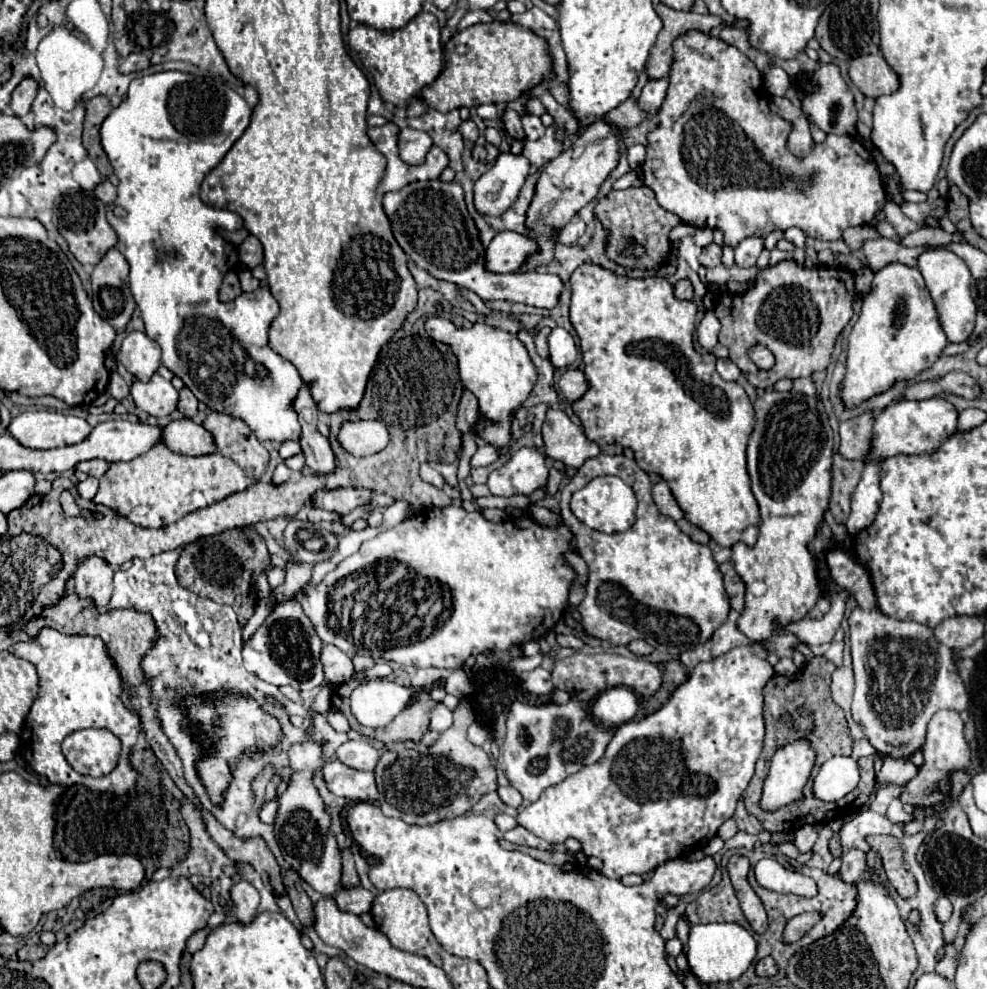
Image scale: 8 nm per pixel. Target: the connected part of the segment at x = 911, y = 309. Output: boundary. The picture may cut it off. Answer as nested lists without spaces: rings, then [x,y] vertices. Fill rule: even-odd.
[[[901,263],[881,267],[875,273],[871,291],[863,297],[859,319],[849,335],[845,377],[839,389],[843,407],[853,409],[865,399],[891,389],[895,381],[915,379],[941,357],[947,343],[921,271]]]

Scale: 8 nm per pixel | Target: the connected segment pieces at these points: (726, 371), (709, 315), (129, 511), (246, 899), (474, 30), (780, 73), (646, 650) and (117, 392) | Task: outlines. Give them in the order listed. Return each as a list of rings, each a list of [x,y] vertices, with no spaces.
[[[717,359],[717,371],[725,381],[737,381],[741,375],[741,369],[729,359]]]
[[[705,311],[705,317],[703,317],[703,321],[699,323],[699,329],[697,329],[697,339],[707,351],[713,351],[713,347],[717,345],[719,329],[721,329],[721,323],[715,317],[715,313],[713,311]]]
[[[157,443],[149,453],[131,461],[111,463],[109,471],[99,481],[101,485],[93,499],[95,503],[103,503],[115,509],[117,513],[129,517],[135,525],[153,529],[175,523],[195,509],[209,507],[249,487],[245,471],[229,457],[221,453],[185,457],[169,451],[163,443]]]
[[[239,879],[239,881],[235,881],[235,885],[231,889],[231,899],[235,903],[233,913],[235,913],[237,921],[243,923],[243,925],[249,925],[255,919],[257,907],[259,907],[259,893],[257,893],[257,889],[249,881]]]
[[[491,21],[485,25],[471,25],[451,35],[451,39],[445,43],[445,69],[431,85],[421,89],[419,97],[431,109],[447,113],[451,109],[477,107],[483,103],[509,103],[517,99],[523,91],[529,91],[531,87],[535,87],[537,83],[549,77],[553,77],[553,73],[551,73],[551,57],[545,39],[537,37],[529,29],[523,29],[521,25]]]
[[[771,67],[765,73],[765,79],[771,95],[785,95],[785,91],[789,89],[789,75],[781,67]]]
[[[637,639],[637,641],[631,641],[627,647],[629,647],[629,651],[633,651],[637,657],[647,657],[647,655],[653,651],[653,647],[651,647],[649,643],[641,641],[641,639]]]
[[[111,373],[111,379],[109,379],[109,393],[111,393],[117,401],[121,401],[123,397],[129,395],[129,387],[127,387],[127,383],[121,379],[119,373]]]

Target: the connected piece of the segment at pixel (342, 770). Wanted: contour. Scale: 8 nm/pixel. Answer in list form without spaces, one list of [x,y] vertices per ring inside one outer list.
[[[329,759],[323,765],[323,779],[327,789],[339,797],[355,799],[355,801],[377,801],[375,777],[371,771],[357,771],[343,765],[337,759]]]

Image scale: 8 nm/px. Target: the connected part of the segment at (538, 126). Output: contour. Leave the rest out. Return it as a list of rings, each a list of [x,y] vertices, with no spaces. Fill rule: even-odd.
[[[523,115],[523,117],[521,117],[521,121],[523,121],[525,139],[535,141],[535,139],[539,139],[539,137],[545,133],[545,125],[541,123],[541,119],[539,119],[539,117],[535,117],[535,115]]]

